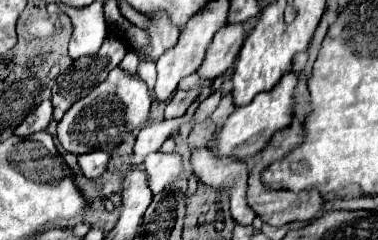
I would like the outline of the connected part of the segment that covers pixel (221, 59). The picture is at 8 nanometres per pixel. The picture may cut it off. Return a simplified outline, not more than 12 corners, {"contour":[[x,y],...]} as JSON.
{"contour":[[247,23],[221,27],[197,75],[217,79],[233,67]]}

